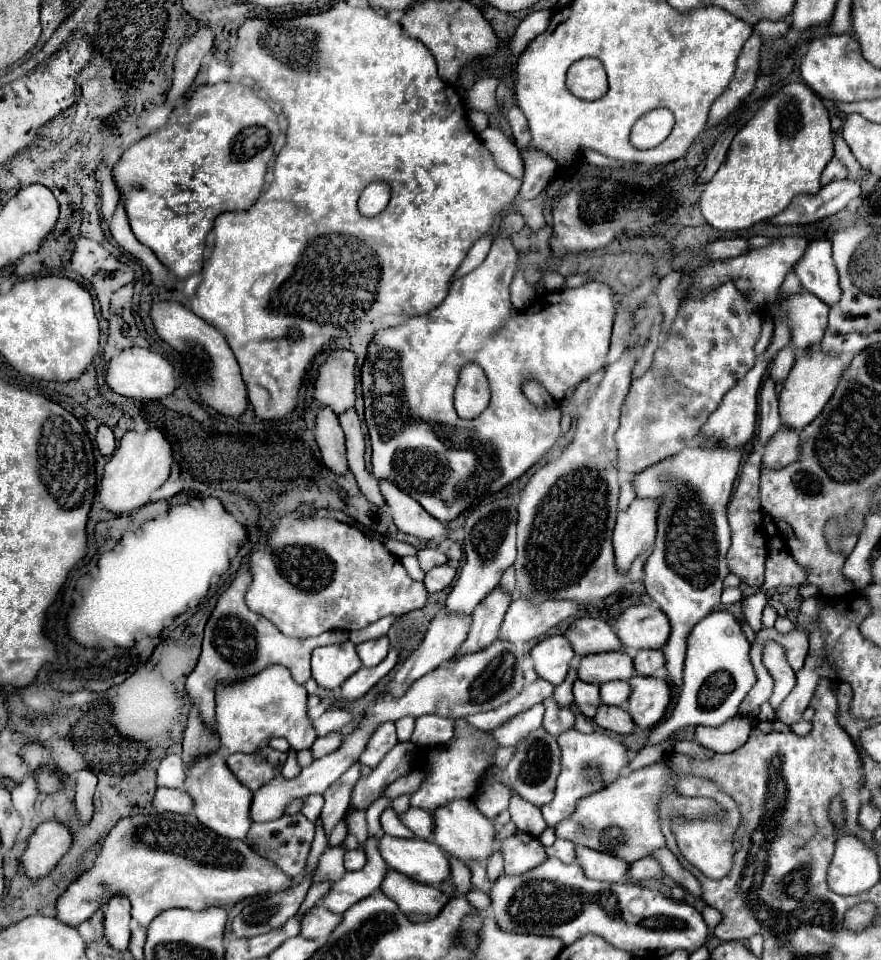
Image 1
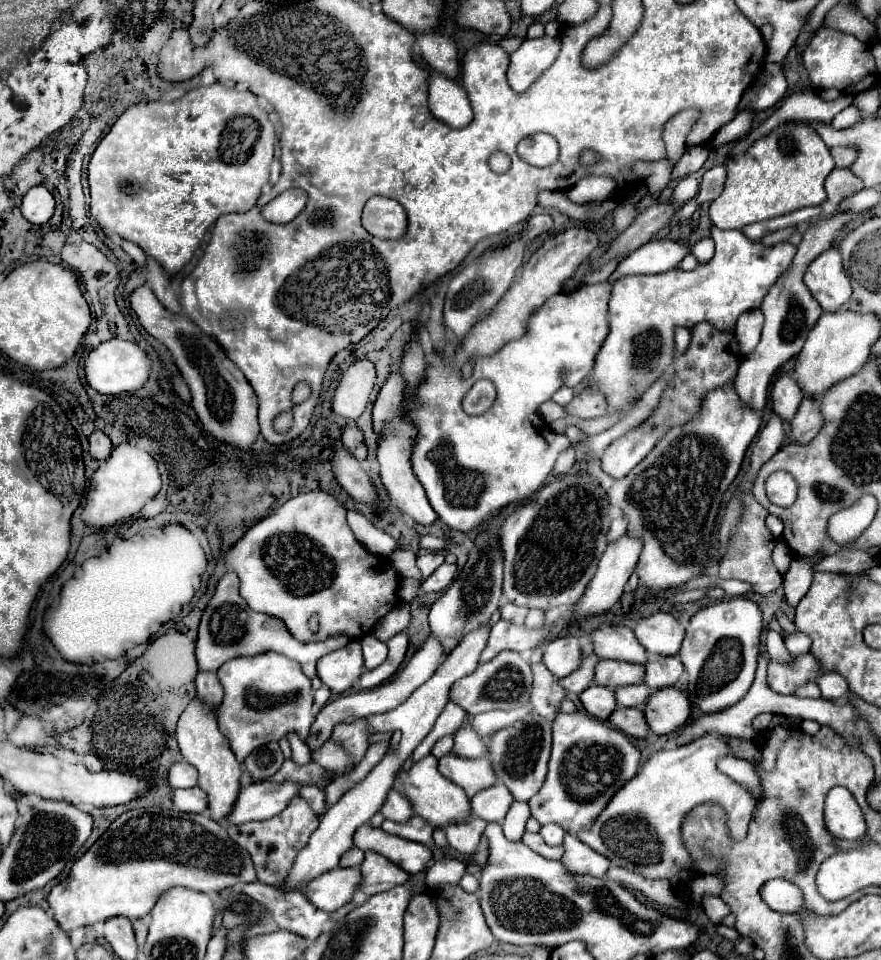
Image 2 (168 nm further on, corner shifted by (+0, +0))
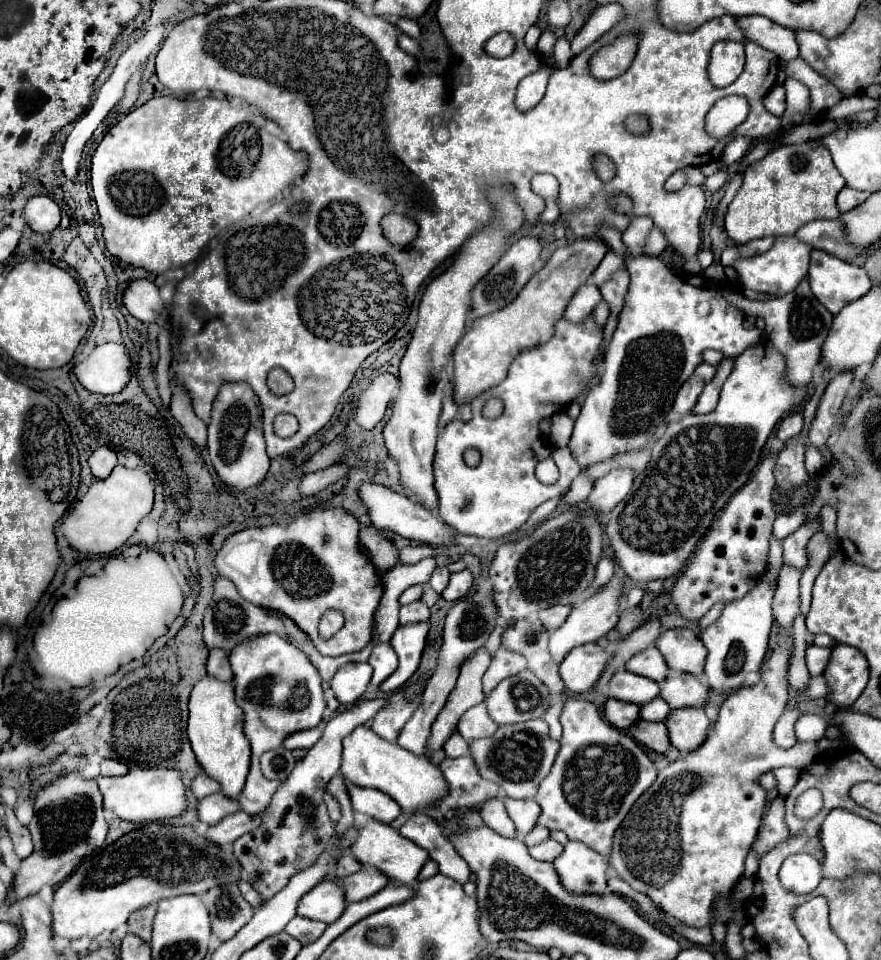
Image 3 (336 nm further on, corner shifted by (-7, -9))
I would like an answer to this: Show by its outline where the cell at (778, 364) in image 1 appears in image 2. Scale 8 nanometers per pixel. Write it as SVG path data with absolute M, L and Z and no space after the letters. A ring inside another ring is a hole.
M782 371L770 391L772 397L772 407L774 413L780 415L784 421L790 421L794 417L794 413L798 411L798 405L804 399L804 393L800 391L800 387L796 385L796 381L790 377L790 373Z

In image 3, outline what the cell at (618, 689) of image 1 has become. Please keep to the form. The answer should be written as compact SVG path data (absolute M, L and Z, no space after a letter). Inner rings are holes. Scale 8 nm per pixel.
M655 698L653 702L641 706L641 718L649 722L663 722L669 714L671 714L671 708L663 698Z

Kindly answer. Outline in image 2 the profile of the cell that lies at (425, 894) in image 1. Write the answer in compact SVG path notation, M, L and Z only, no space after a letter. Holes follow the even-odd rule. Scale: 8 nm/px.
M366 853L362 865L362 885L360 885L360 893L370 897L370 895L378 895L384 891L390 891L396 885L412 885L412 875L410 873L402 873L402 869L398 869L398 865L394 865L392 861L386 861L386 857L382 857L380 853Z

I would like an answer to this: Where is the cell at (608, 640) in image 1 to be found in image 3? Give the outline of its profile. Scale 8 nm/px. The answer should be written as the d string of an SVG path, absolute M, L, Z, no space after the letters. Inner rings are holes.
M647 648L639 654L635 654L629 662L627 662L627 670L645 678L651 678L655 682L663 682L669 676L669 666L665 662L665 658L661 656L661 652L657 648Z

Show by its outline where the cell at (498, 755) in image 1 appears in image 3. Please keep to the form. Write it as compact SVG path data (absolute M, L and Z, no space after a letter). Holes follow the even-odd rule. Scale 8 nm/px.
M481 702L481 704L469 708L469 710L461 716L461 720L459 720L459 724L457 724L457 730L459 730L459 734L461 734L467 742L471 742L471 740L475 740L475 738L493 736L495 730L497 730L497 724L487 716L485 704Z

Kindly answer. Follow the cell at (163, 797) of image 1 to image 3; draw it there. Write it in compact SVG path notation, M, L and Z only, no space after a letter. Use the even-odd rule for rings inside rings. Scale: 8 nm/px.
M217 792L217 794L211 794L203 800L199 800L197 804L197 812L199 812L199 820L205 822L205 824L217 824L221 818L229 816L229 814L235 814L237 810L241 810L239 802L237 800L231 800L231 798L225 798L225 794Z

